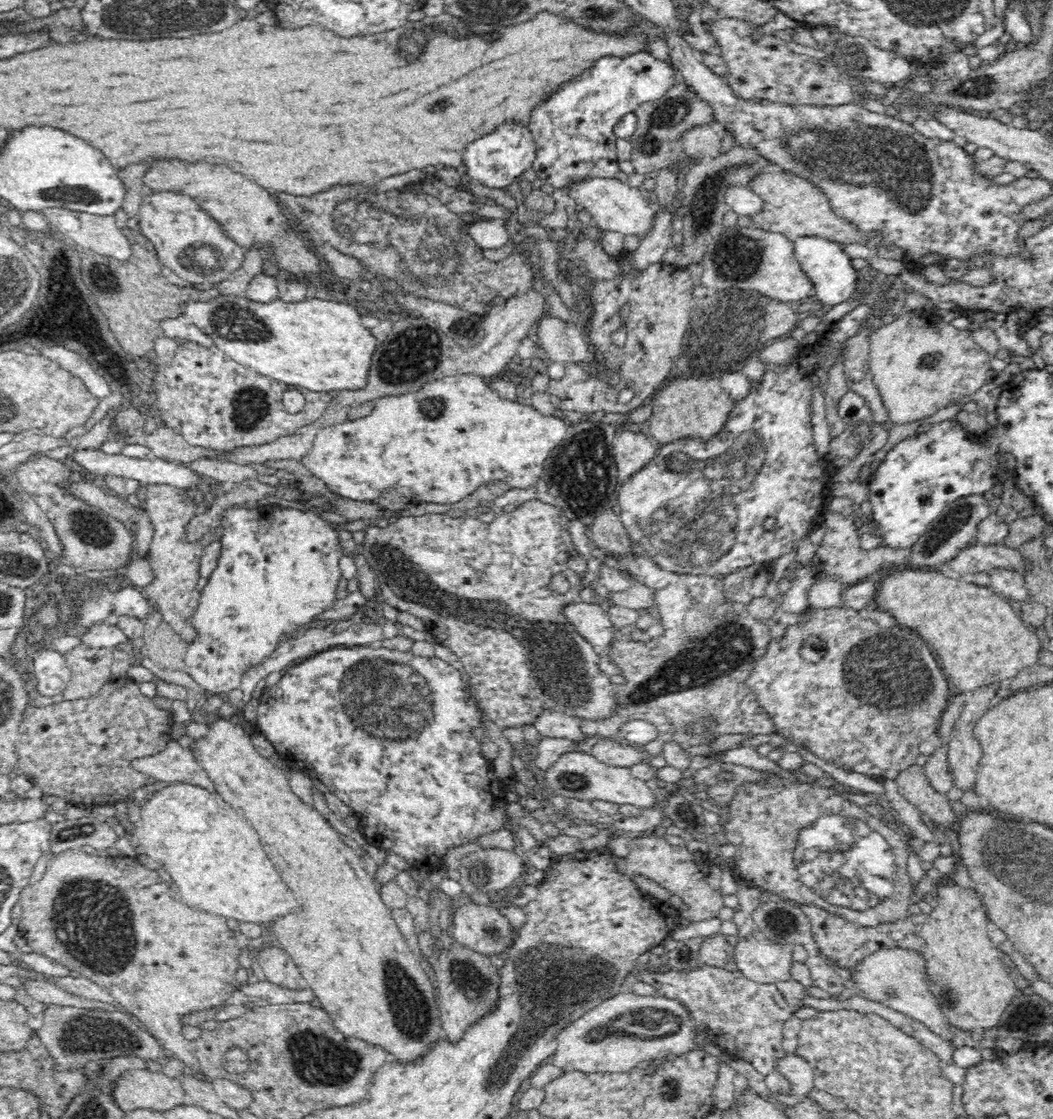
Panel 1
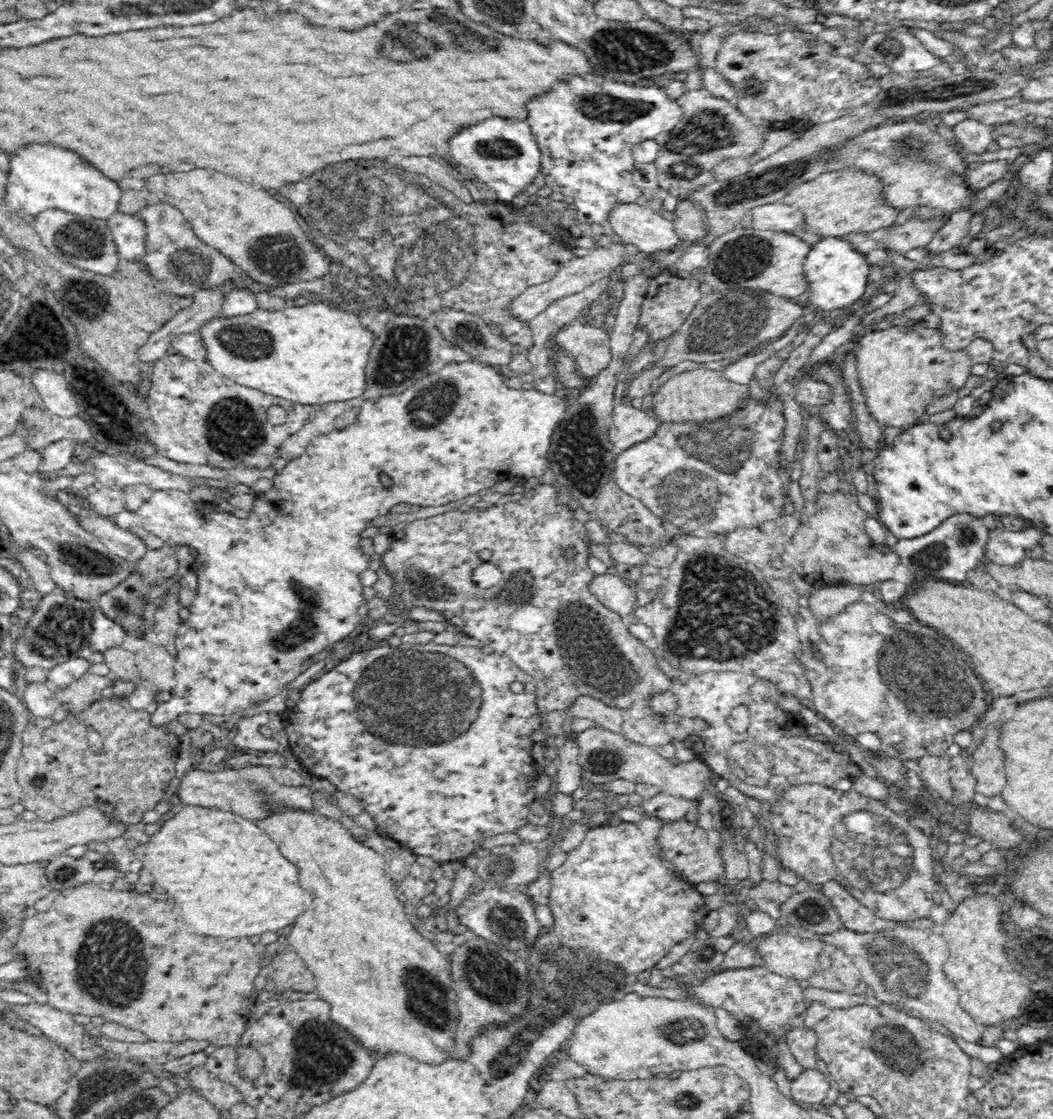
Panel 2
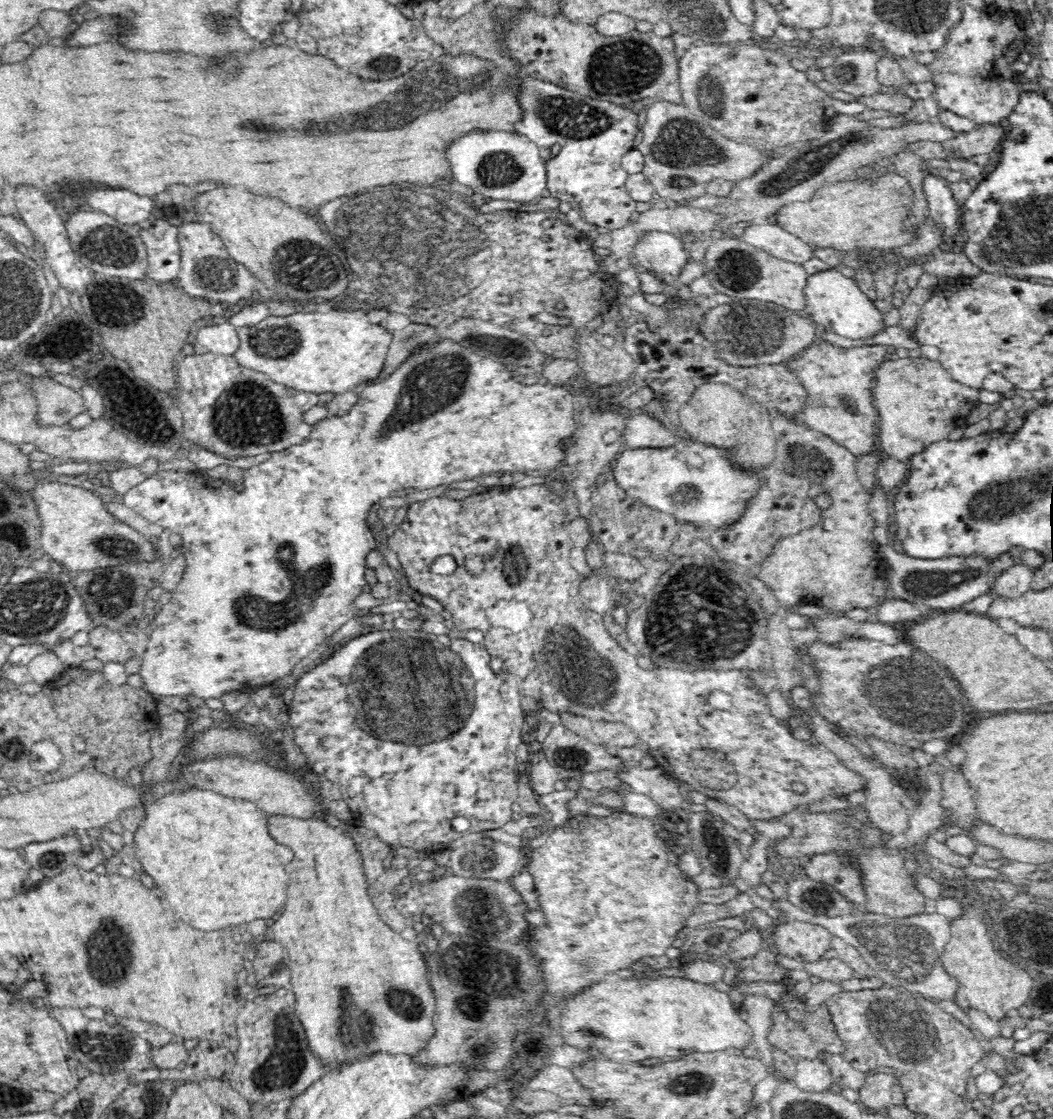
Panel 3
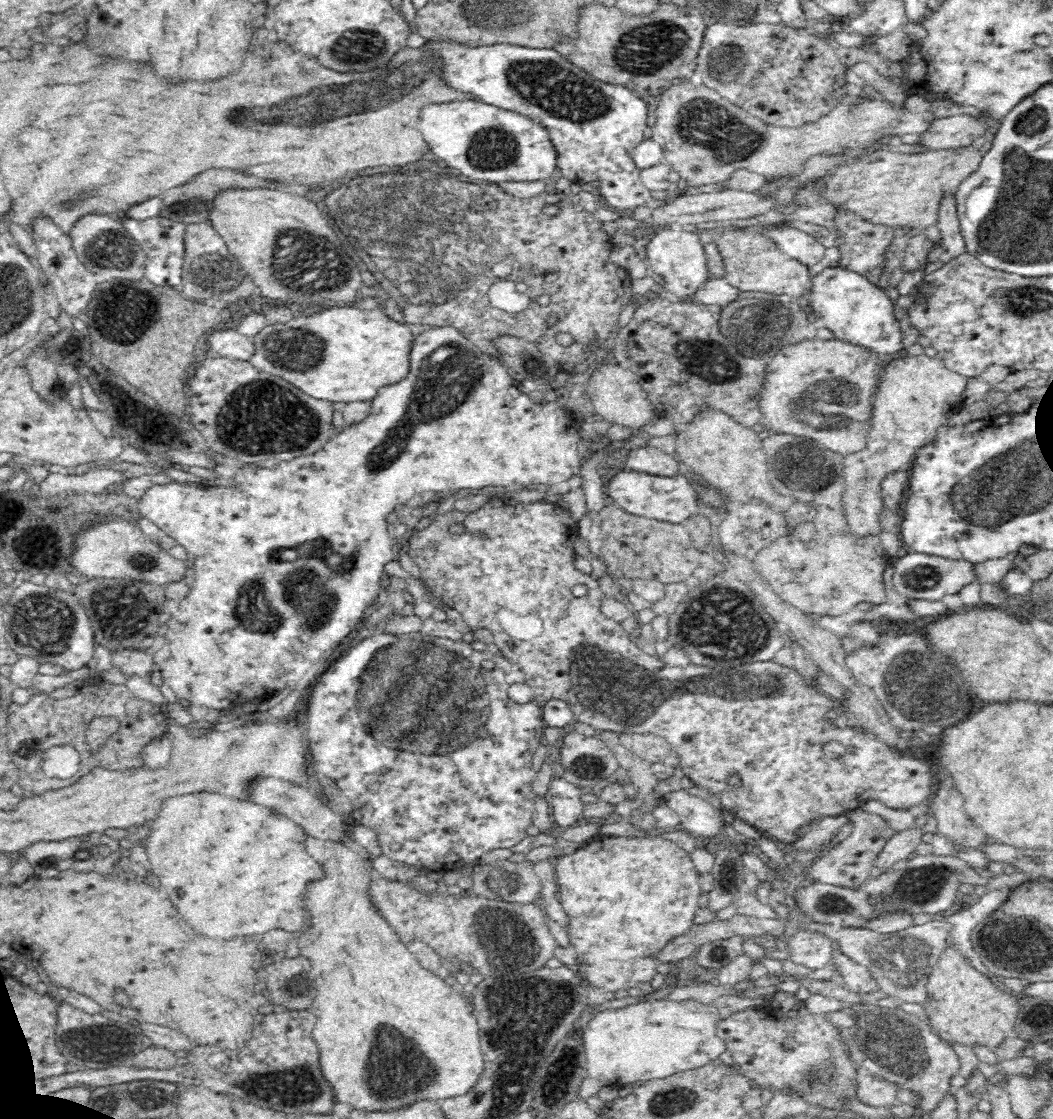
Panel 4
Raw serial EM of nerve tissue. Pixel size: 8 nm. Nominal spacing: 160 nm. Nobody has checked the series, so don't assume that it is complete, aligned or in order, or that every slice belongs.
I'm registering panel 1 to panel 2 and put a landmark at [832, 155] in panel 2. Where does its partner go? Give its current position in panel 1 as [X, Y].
[808, 146]

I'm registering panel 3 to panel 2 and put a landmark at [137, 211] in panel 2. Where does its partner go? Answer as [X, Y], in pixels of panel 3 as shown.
[161, 220]

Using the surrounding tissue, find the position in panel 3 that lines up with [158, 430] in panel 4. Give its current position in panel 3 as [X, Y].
[161, 426]

